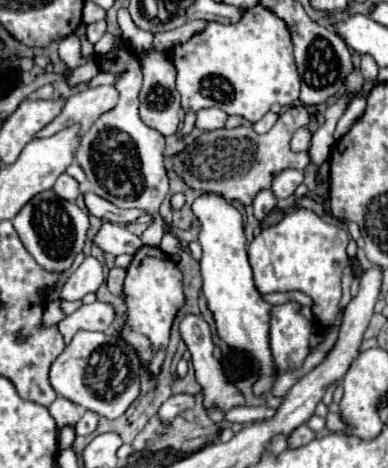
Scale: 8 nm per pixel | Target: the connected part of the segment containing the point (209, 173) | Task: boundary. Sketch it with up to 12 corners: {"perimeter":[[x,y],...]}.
{"perimeter":[[304,106],[266,134],[246,126],[202,132],[170,160],[194,190],[248,206],[272,176],[304,170],[290,150]]}

